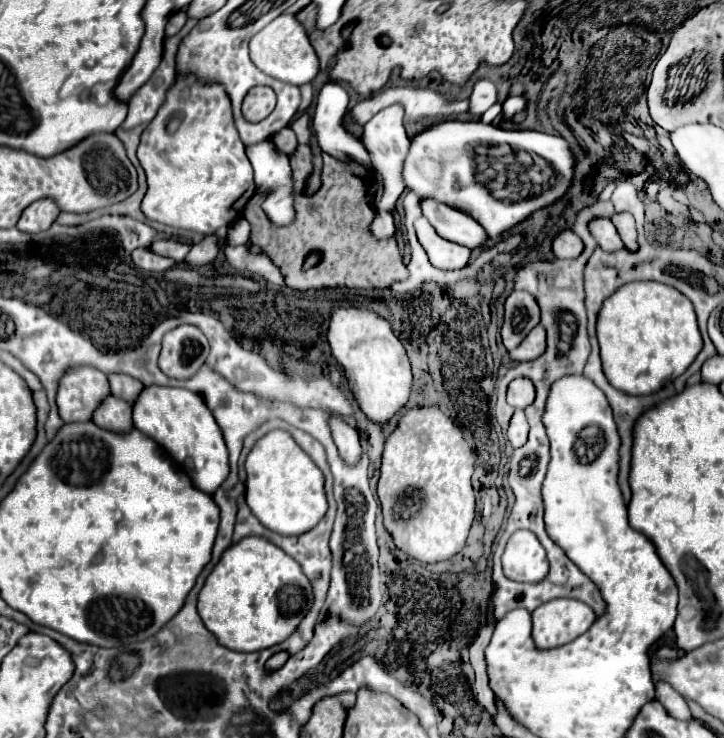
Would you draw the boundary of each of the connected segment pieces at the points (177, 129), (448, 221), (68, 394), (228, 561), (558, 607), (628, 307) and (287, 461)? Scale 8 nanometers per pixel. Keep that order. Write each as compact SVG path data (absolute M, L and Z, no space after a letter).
M181 73L169 87L167 97L157 111L155 119L147 125L141 135L137 157L147 175L147 195L141 209L147 219L185 231L197 231L201 235L213 235L219 227L231 225L241 217L241 209L235 209L241 199L255 195L253 169L245 155L245 145L239 139L233 119L231 99L221 83L203 83L199 77Z
M423 201L421 209L423 209L423 215L429 219L429 223L443 239L449 239L469 249L485 247L485 243L489 241L487 231L481 229L481 225L473 217L457 209L451 209L435 201Z
M81 367L65 373L57 391L59 415L65 423L93 421L95 409L111 395L109 379L93 367Z
M245 537L223 553L221 561L207 577L205 587L199 593L199 617L215 635L219 645L239 653L253 653L289 639L299 629L299 623L303 621L307 611L313 607L313 601L315 597L311 581L305 577L301 565L293 557L289 557L283 549L263 537Z
M557 599L537 607L531 613L533 641L539 649L555 649L587 633L595 613L581 601Z
M655 281L629 283L623 285L619 293L613 293L613 297L609 297L601 307L597 321L597 337L601 347L603 371L609 383L627 395L653 395L661 391L667 383L681 377L689 369L689 365L697 359L703 347L703 339L699 333L691 301L677 289Z
M271 431L259 439L249 453L245 467L247 505L267 529L285 537L299 537L311 531L325 517L329 509L325 497L325 477L287 431Z

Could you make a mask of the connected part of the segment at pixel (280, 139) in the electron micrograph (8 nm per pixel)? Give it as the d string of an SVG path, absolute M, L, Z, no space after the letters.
M286 127L279 131L279 133L276 133L272 137L272 141L275 143L277 149L287 155L293 153L298 146L297 137L289 127Z

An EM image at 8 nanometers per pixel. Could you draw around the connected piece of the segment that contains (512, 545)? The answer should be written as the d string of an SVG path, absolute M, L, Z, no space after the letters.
M515 531L503 551L503 573L519 583L539 583L549 573L543 545L529 531Z

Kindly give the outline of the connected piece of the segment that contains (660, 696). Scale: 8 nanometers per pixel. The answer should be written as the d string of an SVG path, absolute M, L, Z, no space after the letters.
M657 685L657 695L655 699L659 703L663 703L663 707L667 709L667 713L673 717L673 719L679 719L679 721L691 721L693 715L691 715L691 709L687 705L687 701L673 693L673 689L669 689L669 685Z

